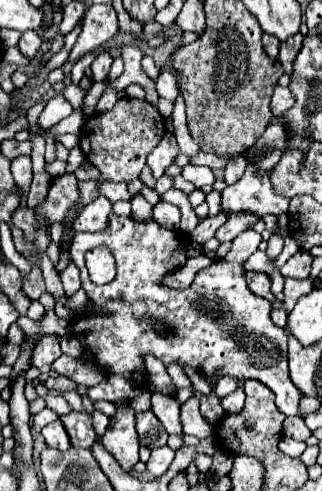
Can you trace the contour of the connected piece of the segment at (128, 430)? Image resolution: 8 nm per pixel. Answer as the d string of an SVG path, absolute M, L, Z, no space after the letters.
M130 404L116 408L116 416L110 418L102 444L104 448L108 448L108 452L112 452L112 456L116 456L116 462L122 466L122 470L130 472L134 468L140 473L146 470L146 464L138 462L140 446L138 446L138 434L134 430L134 410L130 408Z

